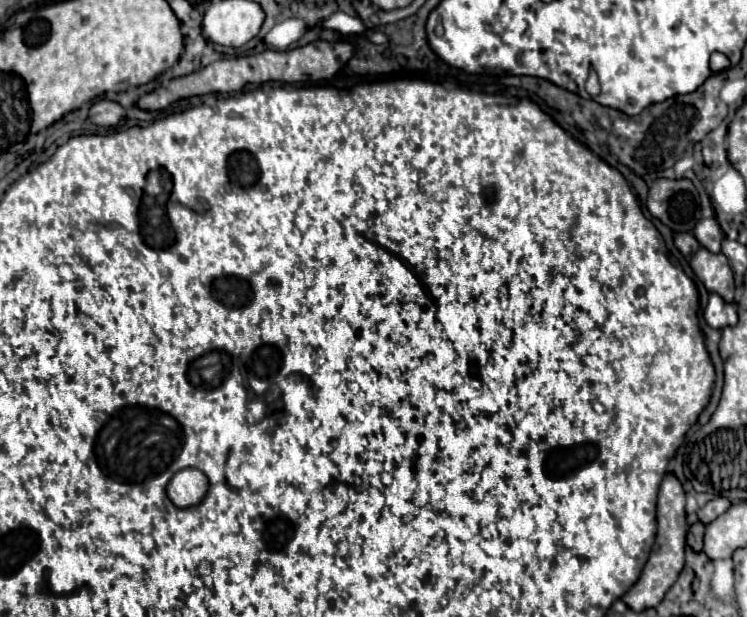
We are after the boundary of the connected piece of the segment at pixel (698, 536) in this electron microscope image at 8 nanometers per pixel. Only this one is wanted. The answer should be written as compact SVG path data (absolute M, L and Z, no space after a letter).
M701 522L693 524L689 528L689 534L687 534L687 544L695 550L695 552L701 552L703 550L703 532L705 532L705 526Z

